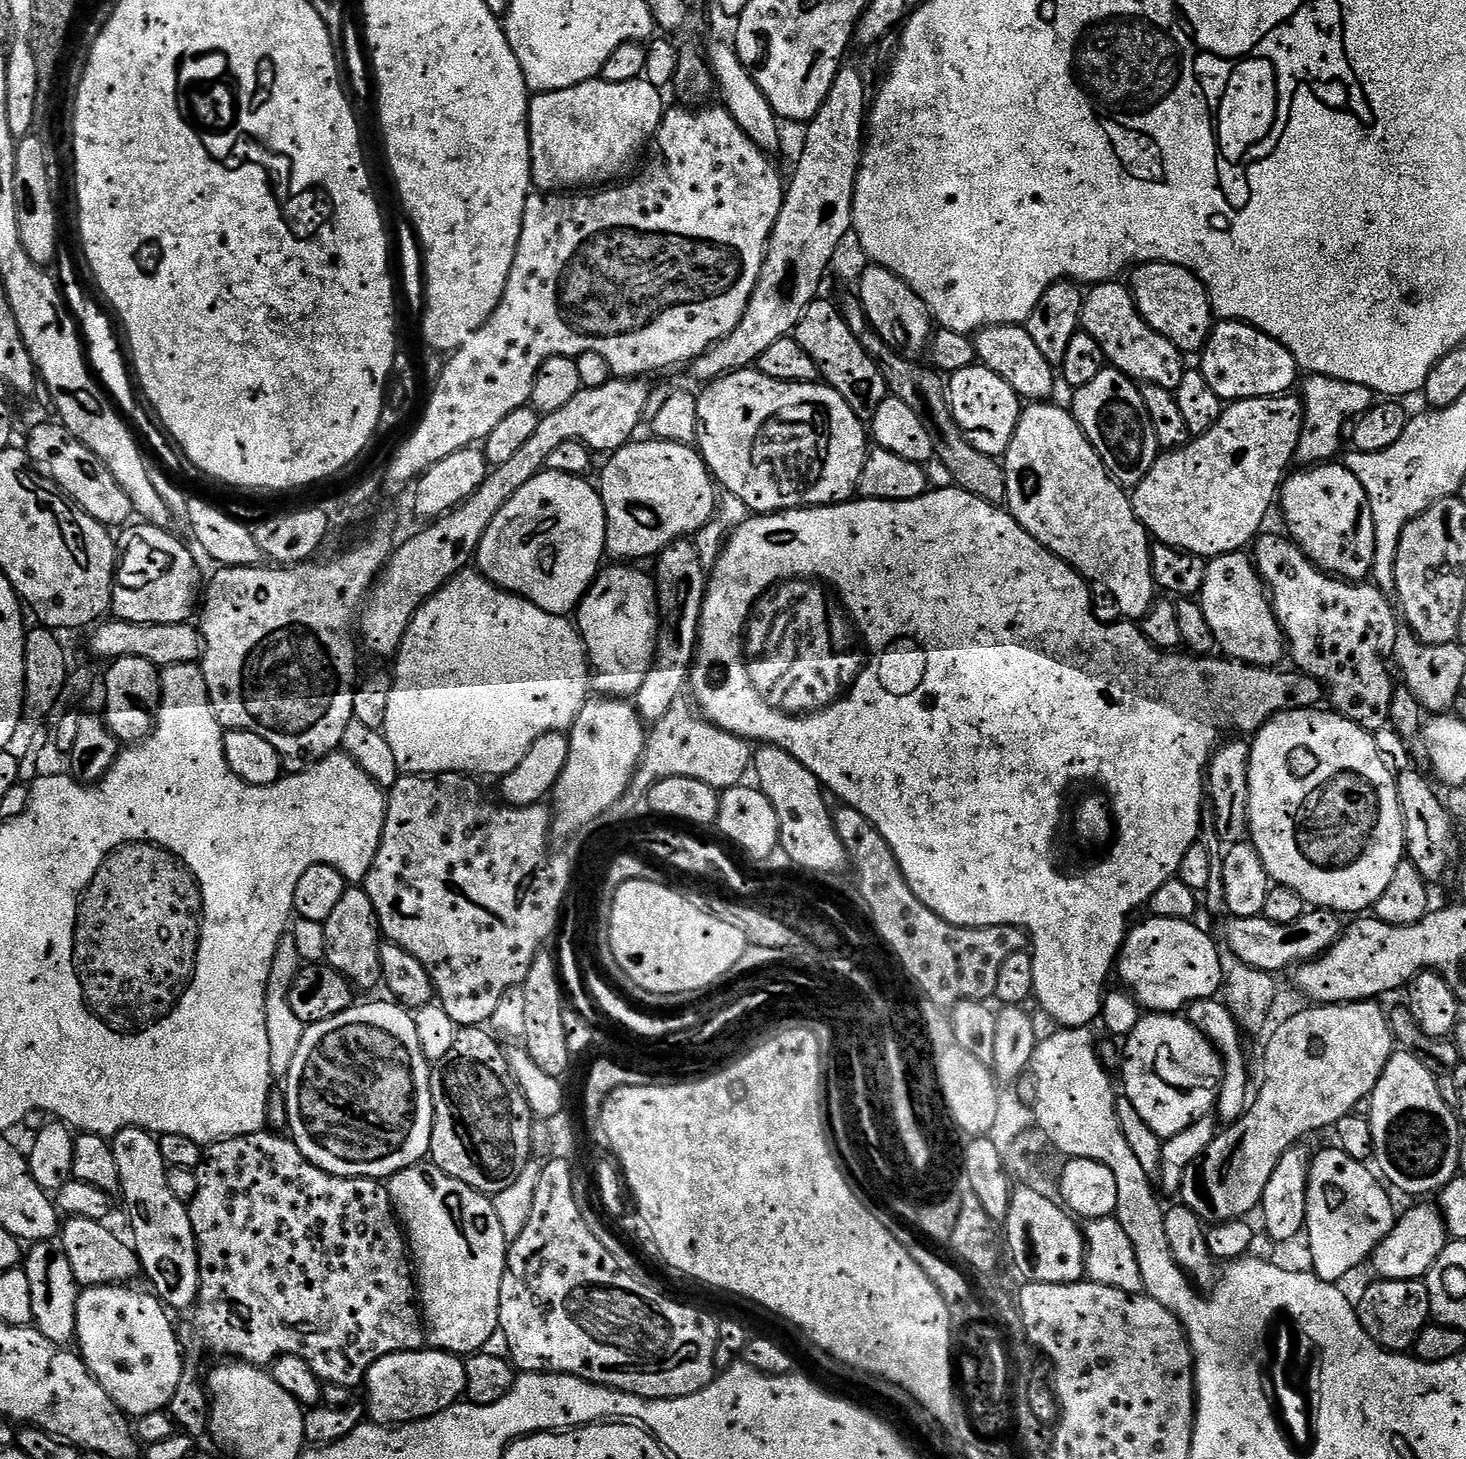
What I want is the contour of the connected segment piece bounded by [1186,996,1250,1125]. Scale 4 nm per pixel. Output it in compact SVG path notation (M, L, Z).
M1216 996L1202 998L1189 1004L1186 1009L1186 1018L1215 1046L1224 1062L1224 1073L1220 1083L1220 1092L1216 1096L1214 1112L1221 1121L1224 1119L1223 1123L1225 1125L1235 1124L1247 1112L1250 1103L1250 1092L1248 1096L1248 1062L1244 1058L1244 1044L1240 1041L1242 1029L1236 1023L1234 1014L1230 1014L1228 1005L1224 1003L1223 999Z

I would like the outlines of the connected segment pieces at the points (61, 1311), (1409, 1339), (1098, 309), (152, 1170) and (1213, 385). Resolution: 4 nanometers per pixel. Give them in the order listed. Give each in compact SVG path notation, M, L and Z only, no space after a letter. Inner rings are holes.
M33 1243L27 1249L22 1267L30 1278L30 1302L34 1302L32 1324L43 1336L50 1338L50 1342L71 1345L76 1339L76 1304L82 1289L74 1278L74 1270L70 1270L70 1258L66 1258L59 1243Z
M1377 1279L1355 1301L1356 1313L1360 1324L1370 1334L1370 1338L1387 1352L1407 1353L1413 1347L1424 1325L1429 1323L1430 1294L1428 1285L1419 1280L1382 1280Z
M1120 282L1094 284L1084 292L1080 327L1090 334L1090 338L1094 338L1094 342L1098 342L1098 346L1102 346L1105 361L1124 376L1141 385L1153 384L1173 390L1178 382L1182 382L1182 374L1186 370L1185 357L1179 348L1175 348L1140 317L1136 299Z
M126 1128L122 1133L124 1152L117 1155L120 1192L128 1203L132 1219L132 1236L143 1275L152 1283L151 1291L169 1309L191 1309L200 1295L200 1263L196 1235L188 1217L187 1207L174 1198L168 1185L169 1166L160 1153L159 1139L143 1128ZM136 1239L136 1240L135 1240ZM172 1307L172 1308L171 1308Z
M1220 320L1213 323L1212 333L1204 343L1199 353L1198 370L1210 382L1210 390L1218 394L1218 398L1225 402L1234 400L1249 400L1250 398L1266 398L1267 396L1283 396L1291 393L1296 384L1298 369L1296 359L1274 338L1270 338L1262 330L1252 324L1243 324L1241 320Z

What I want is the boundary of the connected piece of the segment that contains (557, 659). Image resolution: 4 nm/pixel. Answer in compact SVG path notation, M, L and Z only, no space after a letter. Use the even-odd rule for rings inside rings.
M476 570L459 572L457 576L447 580L416 611L402 638L400 650L394 657L394 663L396 663L396 668L394 667L390 706L386 706L386 737L390 748L396 755L397 766L404 774L459 772L475 774L477 777L497 775L496 777L503 778L515 764L522 762L522 758L526 758L530 746L534 746L534 742L540 735L551 732L567 733L572 723L578 718L582 706L590 699L590 665L577 625L571 619L555 616L534 606L522 596L515 596L512 592L503 592L498 585L491 584Z

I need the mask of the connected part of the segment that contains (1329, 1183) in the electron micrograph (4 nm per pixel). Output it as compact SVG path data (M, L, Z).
M1338 1146L1331 1147L1311 1157L1304 1226L1313 1255L1311 1271L1318 1278L1336 1284L1343 1276L1350 1275L1363 1260L1365 1263L1386 1234L1390 1234L1398 1219L1398 1208L1388 1197L1389 1189L1367 1163L1350 1158Z

